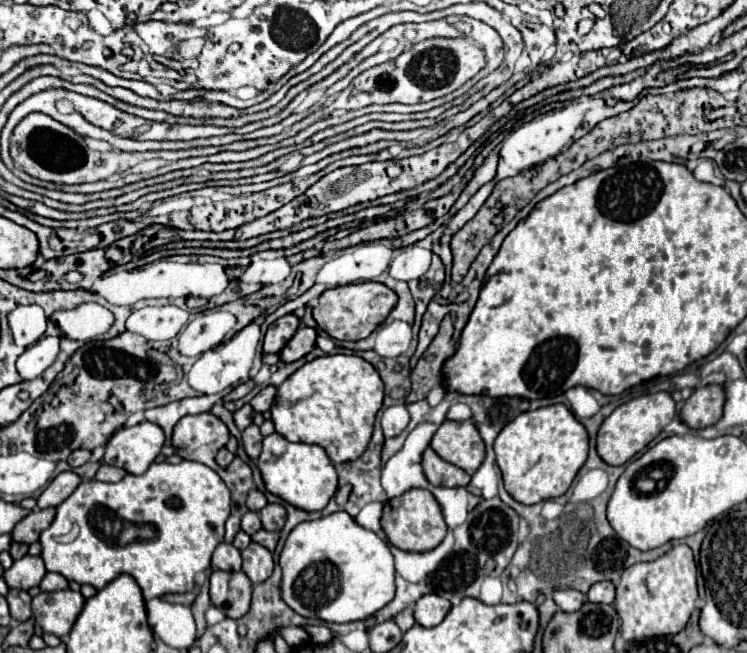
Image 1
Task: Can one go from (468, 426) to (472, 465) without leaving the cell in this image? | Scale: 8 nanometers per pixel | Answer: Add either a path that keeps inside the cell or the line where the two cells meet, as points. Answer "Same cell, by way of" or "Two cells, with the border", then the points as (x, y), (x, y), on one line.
Same cell, by way of (467, 446)

